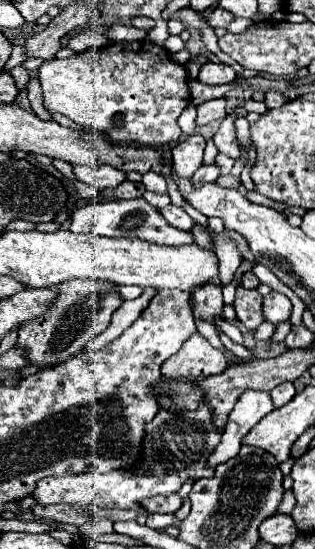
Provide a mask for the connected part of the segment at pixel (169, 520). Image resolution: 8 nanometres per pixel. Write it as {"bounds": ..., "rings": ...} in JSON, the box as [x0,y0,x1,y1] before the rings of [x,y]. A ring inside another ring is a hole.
{"bounds":[147,513,179,529],"rings":[[[153,513],[147,517],[147,527],[153,529],[167,529],[167,527],[179,527],[179,519],[175,513]]]}

